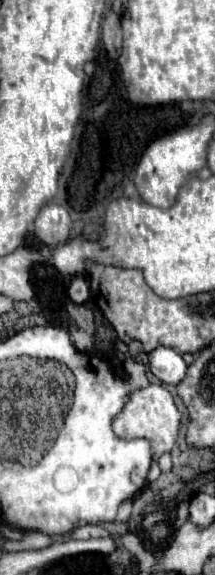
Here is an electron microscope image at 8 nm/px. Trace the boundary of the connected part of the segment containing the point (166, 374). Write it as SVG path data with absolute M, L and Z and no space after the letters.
M165 346L149 354L149 368L163 384L171 384L171 386L177 386L187 372L187 364L181 358L181 354Z

